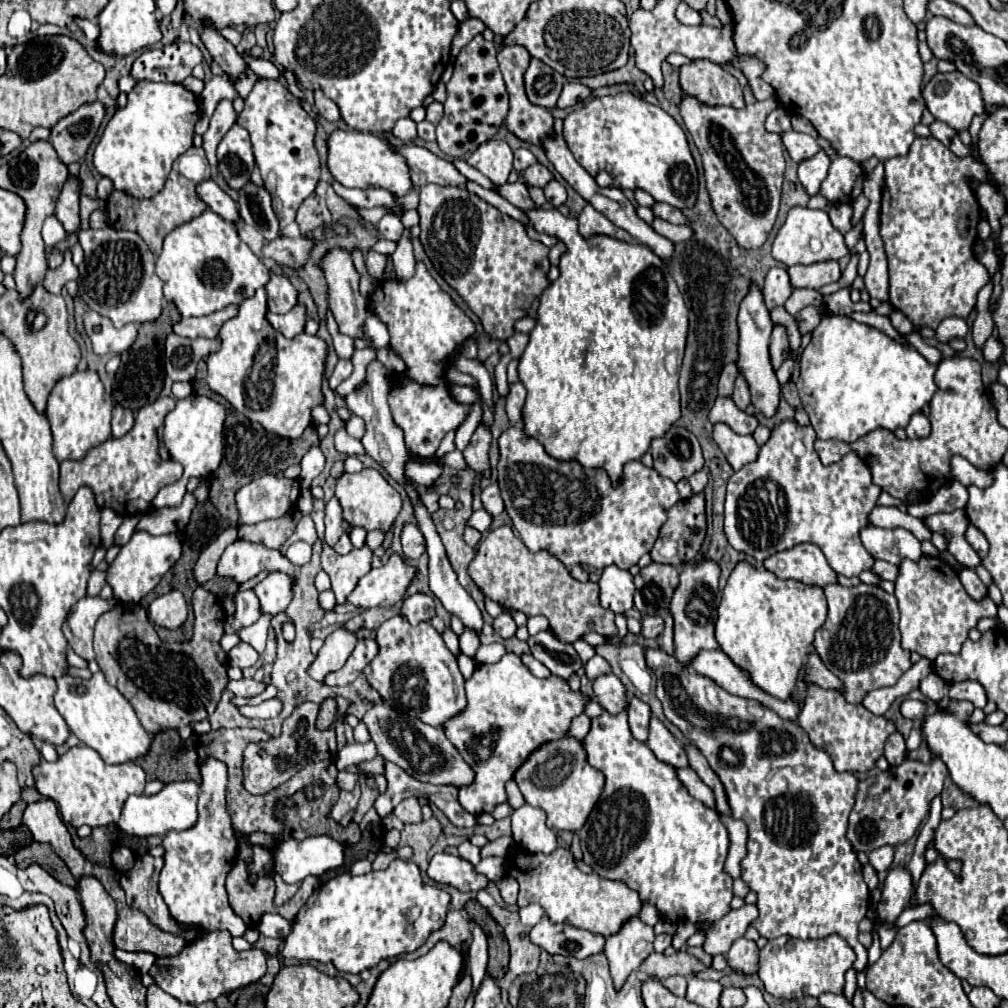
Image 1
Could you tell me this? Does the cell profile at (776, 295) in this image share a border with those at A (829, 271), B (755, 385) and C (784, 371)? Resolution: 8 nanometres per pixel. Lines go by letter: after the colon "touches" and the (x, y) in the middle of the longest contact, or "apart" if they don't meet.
A: touches (789, 277)
B: touches (763, 300)
C: apart

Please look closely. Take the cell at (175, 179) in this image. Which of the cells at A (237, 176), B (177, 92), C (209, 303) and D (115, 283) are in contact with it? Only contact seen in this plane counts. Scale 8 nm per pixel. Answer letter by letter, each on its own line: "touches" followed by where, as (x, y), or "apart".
A: apart
B: touches (150, 197)
C: touches (177, 227)
D: touches (138, 234)

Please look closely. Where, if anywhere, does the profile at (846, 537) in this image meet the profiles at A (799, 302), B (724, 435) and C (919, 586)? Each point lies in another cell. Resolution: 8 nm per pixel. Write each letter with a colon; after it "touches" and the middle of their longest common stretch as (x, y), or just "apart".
A: apart
B: touches (751, 462)
C: apart

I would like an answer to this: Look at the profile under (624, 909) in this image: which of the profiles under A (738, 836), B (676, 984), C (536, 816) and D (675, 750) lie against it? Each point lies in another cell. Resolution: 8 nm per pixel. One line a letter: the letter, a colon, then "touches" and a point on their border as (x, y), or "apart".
A: apart
B: apart
C: touches (537, 852)
D: apart

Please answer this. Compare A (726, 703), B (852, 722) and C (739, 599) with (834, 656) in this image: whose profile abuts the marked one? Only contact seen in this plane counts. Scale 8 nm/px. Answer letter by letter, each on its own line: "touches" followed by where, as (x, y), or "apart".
A: apart
B: touches (846, 699)
C: touches (825, 618)

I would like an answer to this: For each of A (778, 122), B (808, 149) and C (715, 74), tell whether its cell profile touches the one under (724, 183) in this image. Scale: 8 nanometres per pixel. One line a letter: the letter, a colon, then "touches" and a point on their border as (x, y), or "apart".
A: touches (765, 120)
B: touches (782, 142)
C: touches (712, 105)

